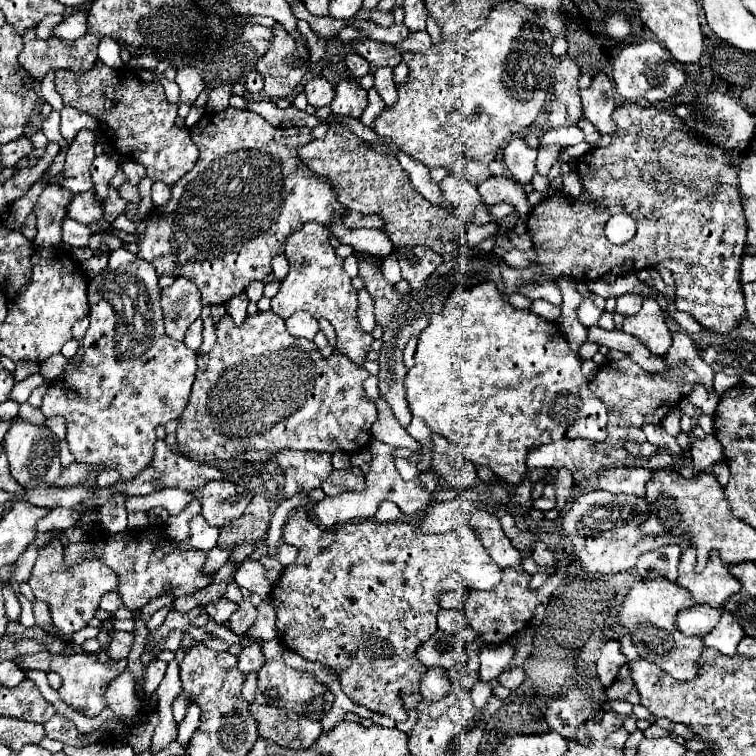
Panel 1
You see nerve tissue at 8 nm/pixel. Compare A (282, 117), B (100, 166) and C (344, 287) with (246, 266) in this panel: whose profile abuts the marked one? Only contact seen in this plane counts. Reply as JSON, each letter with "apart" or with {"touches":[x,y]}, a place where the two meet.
{"A":{"touches":[273,124]},"B":"apart","C":{"touches":[300,228]}}

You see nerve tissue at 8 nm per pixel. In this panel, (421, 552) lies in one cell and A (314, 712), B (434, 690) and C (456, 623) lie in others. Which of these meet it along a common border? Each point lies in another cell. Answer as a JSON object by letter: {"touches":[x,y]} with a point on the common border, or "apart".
{"A":{"touches":[281,643]},"B":{"touches":[421,679]},"C":{"touches":[436,619]}}

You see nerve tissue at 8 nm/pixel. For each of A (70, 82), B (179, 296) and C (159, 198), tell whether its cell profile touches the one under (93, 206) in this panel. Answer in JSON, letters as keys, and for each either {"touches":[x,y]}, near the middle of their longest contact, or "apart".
{"A":"apart","B":"apart","C":"apart"}

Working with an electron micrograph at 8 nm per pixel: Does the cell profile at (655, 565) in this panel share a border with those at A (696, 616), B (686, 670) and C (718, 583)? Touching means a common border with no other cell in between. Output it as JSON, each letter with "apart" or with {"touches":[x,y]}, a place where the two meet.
{"A":"apart","B":{"touches":[660,577]},"C":{"touches":[678,564]}}

